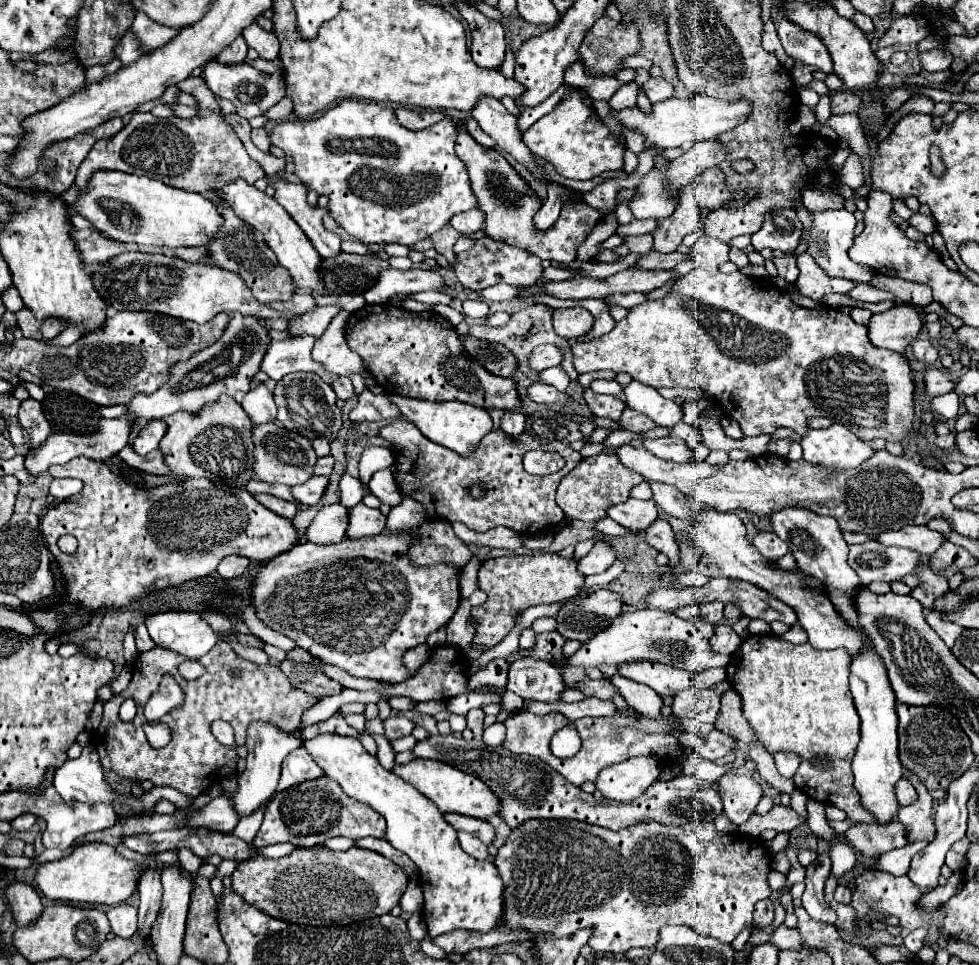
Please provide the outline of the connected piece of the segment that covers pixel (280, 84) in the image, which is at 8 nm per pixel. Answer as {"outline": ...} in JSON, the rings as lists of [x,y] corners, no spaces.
{"outline":[[[211,60],[203,68],[203,78],[205,78],[209,90],[219,98],[231,100],[237,108],[237,114],[243,118],[253,118],[253,116],[267,112],[273,104],[277,104],[285,96],[285,80],[283,80],[281,72],[265,74],[265,72],[255,70],[247,62],[243,62],[239,66],[223,66],[217,60]]]}

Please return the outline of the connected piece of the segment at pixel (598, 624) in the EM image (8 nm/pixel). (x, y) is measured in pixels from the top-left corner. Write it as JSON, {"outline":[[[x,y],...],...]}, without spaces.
{"outline":[[[595,590],[585,600],[567,604],[557,614],[557,630],[569,638],[587,642],[623,614],[623,596],[611,590]]]}

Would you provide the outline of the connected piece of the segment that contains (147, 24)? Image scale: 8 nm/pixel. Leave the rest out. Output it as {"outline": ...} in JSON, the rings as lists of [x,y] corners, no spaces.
{"outline":[[[137,12],[131,24],[131,32],[135,34],[135,40],[139,40],[139,48],[147,52],[147,50],[155,50],[157,46],[165,46],[171,38],[175,38],[171,32],[179,32],[179,30],[161,26],[153,22],[149,16],[145,16],[143,12]]]}

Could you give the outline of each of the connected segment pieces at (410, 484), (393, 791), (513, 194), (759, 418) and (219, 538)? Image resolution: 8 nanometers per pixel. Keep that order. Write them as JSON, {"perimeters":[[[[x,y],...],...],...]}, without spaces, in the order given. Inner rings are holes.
{"perimeters":[[[[407,420],[385,426],[381,430],[381,438],[395,442],[393,476],[401,486],[401,492],[421,502],[427,514],[431,514],[433,506],[439,518],[447,522],[463,522],[475,532],[485,532],[495,526],[507,526],[525,536],[533,536],[559,526],[565,516],[563,510],[555,504],[555,490],[563,476],[583,460],[579,452],[571,450],[561,440],[553,440],[547,446],[541,446],[527,434],[507,436],[501,430],[489,432],[479,442],[475,452],[471,452],[471,456],[459,456],[457,452],[427,440]],[[529,450],[557,452],[567,460],[567,464],[563,470],[551,476],[531,476],[523,470],[521,464],[525,452]]],[[[321,734],[315,736],[311,740],[305,742],[305,750],[313,756],[313,760],[319,764],[319,768],[323,770],[325,776],[333,778],[335,782],[339,782],[339,786],[343,788],[343,792],[359,802],[369,804],[373,810],[377,810],[379,814],[383,814],[383,818],[387,820],[387,834],[385,838],[389,840],[391,846],[395,846],[397,850],[405,852],[415,866],[419,868],[419,882],[423,888],[423,898],[425,898],[425,906],[423,906],[423,916],[425,916],[425,924],[427,924],[427,932],[431,938],[451,932],[455,928],[465,928],[465,930],[493,930],[499,924],[499,918],[503,914],[503,882],[501,876],[495,868],[493,862],[485,860],[475,860],[471,856],[467,856],[459,844],[457,844],[457,832],[453,826],[449,826],[443,818],[443,814],[437,810],[437,806],[427,800],[423,794],[415,792],[415,788],[411,788],[411,784],[407,784],[405,780],[401,780],[399,776],[395,776],[393,772],[387,772],[377,758],[369,756],[365,752],[365,748],[361,746],[359,740],[351,740],[351,738],[343,738],[337,734]]],[[[457,126],[457,128],[459,128],[459,136],[457,136],[455,150],[457,150],[457,156],[461,158],[461,162],[467,166],[471,188],[479,202],[477,206],[485,212],[483,232],[493,240],[501,240],[501,242],[513,244],[517,248],[523,248],[527,252],[533,252],[541,260],[553,260],[553,262],[561,262],[561,264],[573,262],[577,258],[579,244],[593,230],[593,226],[597,224],[601,214],[597,210],[593,210],[589,204],[581,202],[581,204],[563,208],[559,220],[549,230],[545,230],[545,232],[535,230],[533,216],[541,208],[539,198],[529,190],[529,186],[519,178],[519,174],[507,164],[507,160],[501,154],[497,154],[491,148],[479,146],[465,132],[463,126]]],[[[701,234],[695,242],[695,246],[691,248],[691,256],[697,264],[695,272],[685,276],[683,280],[677,280],[675,286],[671,288],[671,292],[661,298],[661,300],[653,300],[653,302],[643,302],[635,308],[629,310],[627,318],[623,318],[621,322],[615,324],[615,328],[609,334],[603,334],[599,338],[593,338],[589,342],[577,342],[571,346],[573,350],[573,366],[579,374],[585,372],[595,372],[595,370],[613,370],[613,372],[627,372],[631,374],[635,380],[649,384],[653,388],[697,388],[703,390],[705,394],[711,394],[717,404],[733,418],[739,422],[741,430],[745,436],[759,436],[759,434],[773,434],[773,430],[777,428],[789,428],[795,430],[799,436],[803,436],[803,432],[809,430],[809,420],[811,418],[831,418],[833,422],[839,422],[843,426],[847,426],[857,438],[861,438],[863,442],[873,440],[873,438],[883,438],[885,442],[903,442],[911,430],[913,430],[913,420],[915,420],[915,408],[913,408],[913,392],[915,386],[911,382],[909,376],[909,364],[905,356],[899,356],[897,352],[889,352],[885,348],[875,348],[871,346],[869,338],[867,338],[867,328],[863,324],[857,324],[851,320],[849,314],[843,314],[839,310],[833,308],[803,308],[799,304],[793,302],[793,298],[789,296],[789,292],[785,290],[777,290],[769,280],[759,280],[759,278],[747,278],[741,272],[731,272],[731,274],[723,274],[719,270],[719,264],[727,260],[727,252],[729,246],[721,244],[715,238],[709,238],[705,234]]],[[[79,456],[63,466],[51,466],[49,472],[53,478],[79,478],[83,482],[83,490],[77,496],[71,496],[55,508],[49,508],[41,518],[41,530],[47,538],[47,546],[61,564],[67,582],[67,594],[59,604],[55,604],[55,610],[51,608],[31,612],[33,622],[39,628],[47,628],[51,634],[59,632],[59,616],[63,618],[65,614],[81,608],[83,598],[107,598],[107,602],[111,598],[113,602],[125,602],[125,606],[129,606],[133,600],[139,600],[153,590],[181,586],[187,580],[213,574],[221,558],[229,554],[247,556],[251,562],[267,562],[301,542],[291,520],[263,508],[263,504],[259,504],[245,488],[227,488],[225,484],[213,480],[187,478],[181,484],[139,490],[115,476],[107,468],[107,464],[89,460],[85,456]],[[61,534],[77,536],[79,546],[73,554],[65,554],[59,550],[57,540],[61,538]]]]}

